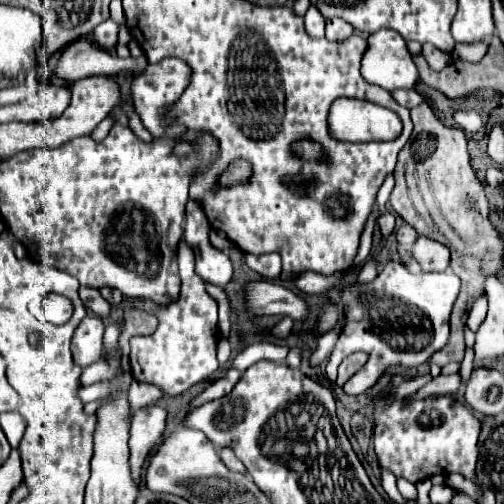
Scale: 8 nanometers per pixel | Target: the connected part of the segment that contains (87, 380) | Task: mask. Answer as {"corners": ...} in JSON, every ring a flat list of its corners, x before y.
{"corners":[[97,361,97,363,93,363,93,365,89,365,89,367,83,369,83,373,81,373,81,383,83,383,83,385,97,383,97,381,105,379,103,375,111,375,111,373,113,373,113,371,107,367,105,361]]}

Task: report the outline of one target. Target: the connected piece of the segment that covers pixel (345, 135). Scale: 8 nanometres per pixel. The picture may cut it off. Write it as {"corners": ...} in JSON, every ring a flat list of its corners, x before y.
{"corners":[[341,97,331,105,329,127,335,139,351,143,393,141,401,133,401,119,381,105]]}

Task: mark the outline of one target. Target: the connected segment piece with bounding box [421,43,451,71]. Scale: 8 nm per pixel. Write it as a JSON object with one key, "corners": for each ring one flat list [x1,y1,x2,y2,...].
{"corners":[[425,43,423,45,423,57,425,57,425,61,429,63,429,67,433,69,433,71,441,71,447,63,449,63,449,55,447,53,443,53,443,51,439,51,439,49,435,49,433,45,429,45,429,43]]}

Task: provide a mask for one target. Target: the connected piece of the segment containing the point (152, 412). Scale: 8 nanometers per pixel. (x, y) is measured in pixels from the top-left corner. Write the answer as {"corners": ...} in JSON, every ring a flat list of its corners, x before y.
{"corners":[[157,405,137,409,131,417,129,447,131,447,131,471,133,471,135,483,139,483,141,479,141,471,149,451,163,441,165,417,167,417,167,411]]}

